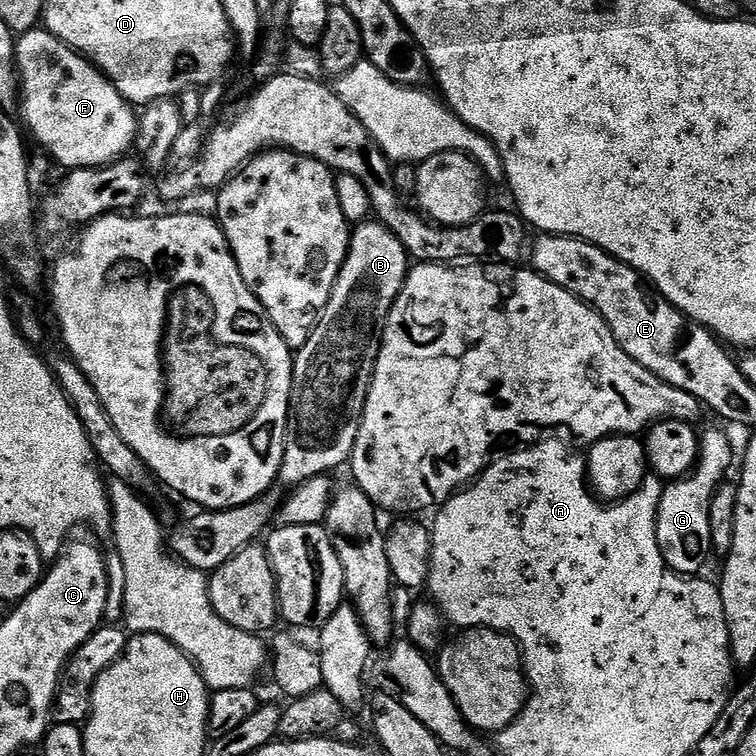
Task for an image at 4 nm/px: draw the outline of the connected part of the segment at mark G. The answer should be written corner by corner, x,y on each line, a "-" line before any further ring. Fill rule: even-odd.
712,428
702,432
700,437
700,457
696,467
688,476
671,481
665,487
656,519
656,537
663,560
667,562
668,568
687,576
699,575
699,571
712,556
710,508
734,458
730,440
722,431

